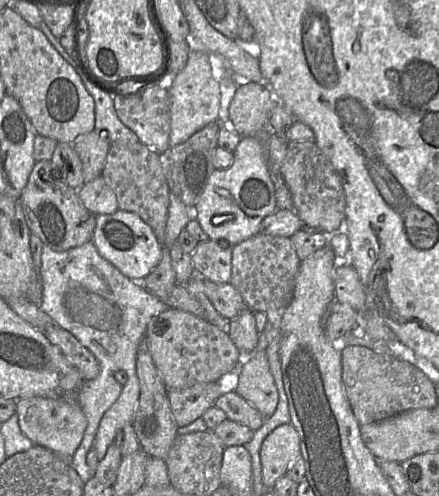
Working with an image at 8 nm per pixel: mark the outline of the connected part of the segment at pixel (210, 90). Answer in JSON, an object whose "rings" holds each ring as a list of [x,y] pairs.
{"rings":[[[190,50],[184,69],[174,76],[168,91],[171,105],[170,147],[185,142],[209,123],[219,120],[220,83],[218,74],[216,74],[216,66],[211,66],[207,52]]]}

